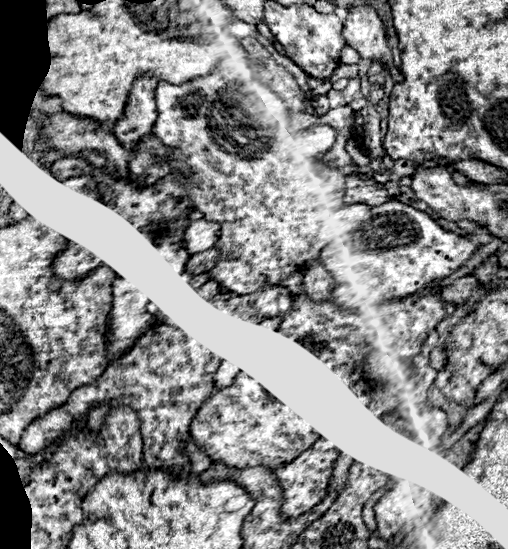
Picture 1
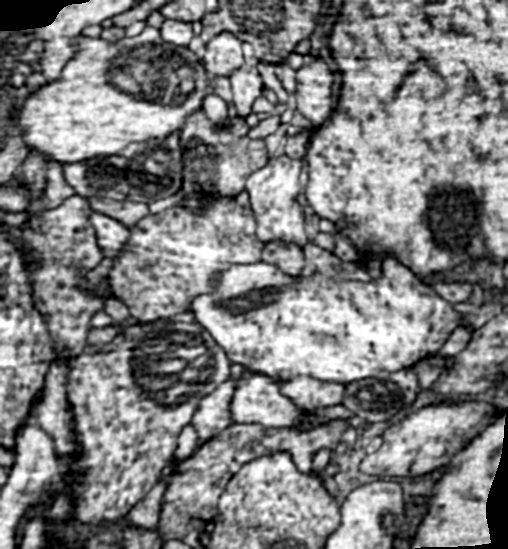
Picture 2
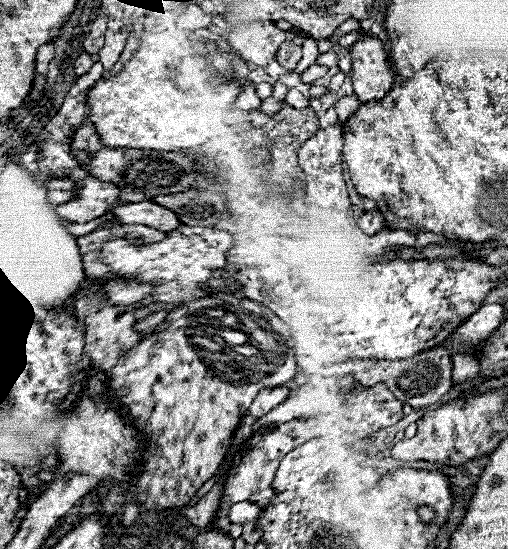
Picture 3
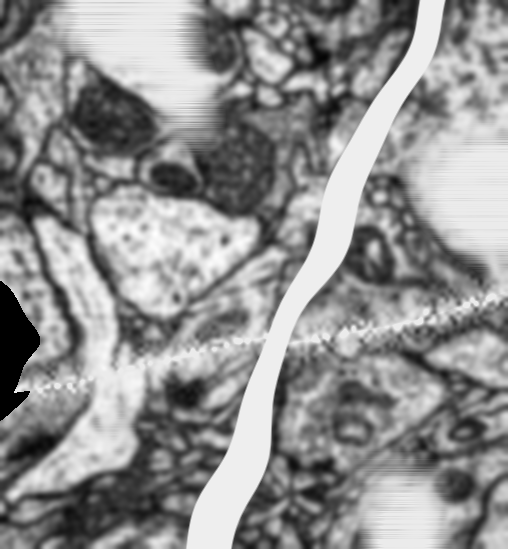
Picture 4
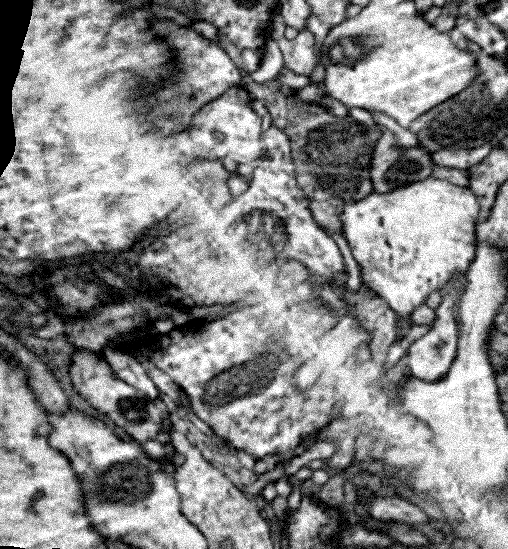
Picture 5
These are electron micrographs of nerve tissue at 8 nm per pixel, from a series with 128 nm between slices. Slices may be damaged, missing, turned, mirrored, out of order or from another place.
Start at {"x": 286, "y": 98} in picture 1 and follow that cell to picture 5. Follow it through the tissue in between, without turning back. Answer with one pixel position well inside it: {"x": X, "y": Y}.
{"x": 331, "y": 155}

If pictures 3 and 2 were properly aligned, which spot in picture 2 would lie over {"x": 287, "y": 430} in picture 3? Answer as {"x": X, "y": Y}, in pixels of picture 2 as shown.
{"x": 234, "y": 442}

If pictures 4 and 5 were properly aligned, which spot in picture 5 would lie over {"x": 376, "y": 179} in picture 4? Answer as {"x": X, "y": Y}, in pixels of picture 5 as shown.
{"x": 242, "y": 165}

